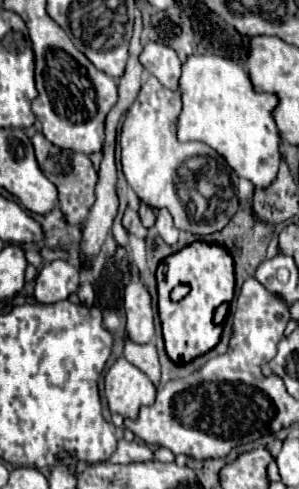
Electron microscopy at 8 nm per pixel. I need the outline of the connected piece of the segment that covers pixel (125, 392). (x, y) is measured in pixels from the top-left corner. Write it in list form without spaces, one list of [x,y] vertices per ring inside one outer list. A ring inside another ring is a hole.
[[[118,358],[104,376],[104,396],[110,412],[134,416],[142,404],[152,404],[156,396],[150,378],[126,358]]]

